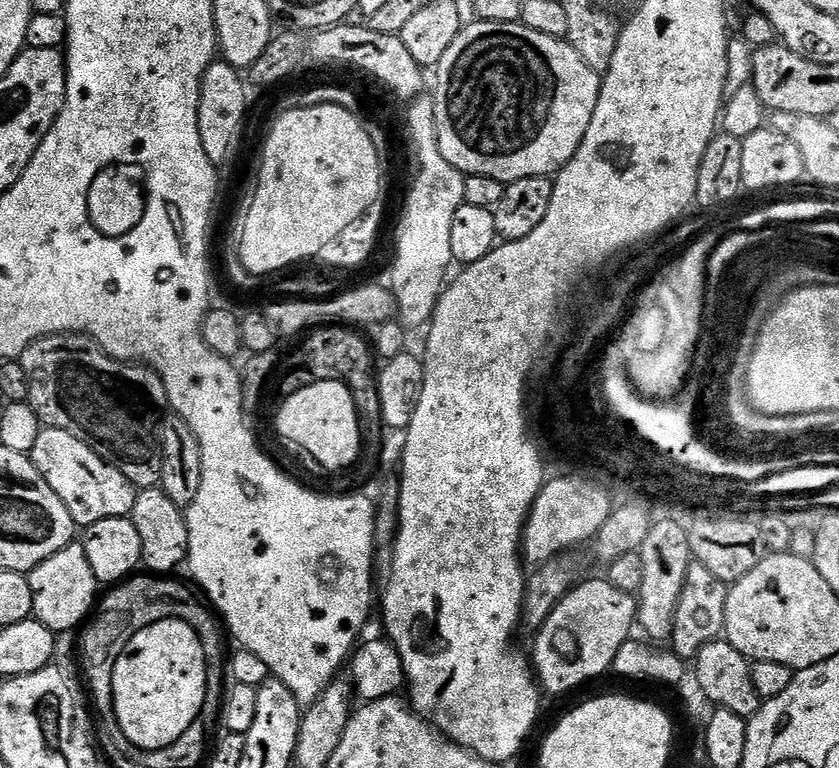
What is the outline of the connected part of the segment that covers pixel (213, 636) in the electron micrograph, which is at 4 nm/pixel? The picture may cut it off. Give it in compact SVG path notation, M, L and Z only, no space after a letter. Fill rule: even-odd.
M160 574L140 575L133 575L131 578L103 593L102 599L106 601L106 608L120 608L120 610L114 610L114 612L106 612L106 616L124 616L124 636L122 637L122 642L127 644L130 642L130 630L134 630L134 628L140 632L146 630L150 626L154 626L154 622L162 622L160 616L164 617L165 620L170 620L170 610L174 614L178 614L178 620L191 624L192 629L195 630L202 642L204 653L208 659L208 693L204 699L204 707L208 710L211 710L211 708L212 710L219 709L221 699L226 691L226 672L224 669L226 652L224 656L224 640L220 637L221 625L218 623L217 617L199 599L195 604L192 604L192 601L198 598L198 596L191 587L186 586L184 591L180 592L180 600L176 600L176 596L168 596L168 592L156 592L156 588L152 588L152 584L160 584L160 588L168 588L168 578ZM128 620L132 620L132 624L128 624Z

